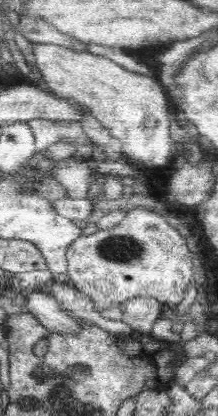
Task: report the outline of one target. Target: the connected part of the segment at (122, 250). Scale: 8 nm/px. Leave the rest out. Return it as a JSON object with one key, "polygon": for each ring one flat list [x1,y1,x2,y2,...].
{"polygon":[[138,202,137,207,125,212,124,219,120,225,106,229,106,231,97,230,94,234,78,237,78,239,76,239,76,241,74,241,74,243,72,243,72,245,70,245,67,249,66,255,67,274,71,278,72,285,74,285,78,291,86,294,94,302,95,307,100,311,107,307,116,307,121,303,124,303,126,300,140,295,154,296,160,303,163,304,163,307,172,307,172,305,177,305,183,300,184,291,186,291,186,287,188,287,188,284,193,281,194,277,192,271,192,253,188,250,188,246,186,246,186,242,184,241,184,238,182,238,182,235,178,232,178,230,164,220,164,216,161,213,150,211,147,208,140,206]]}

